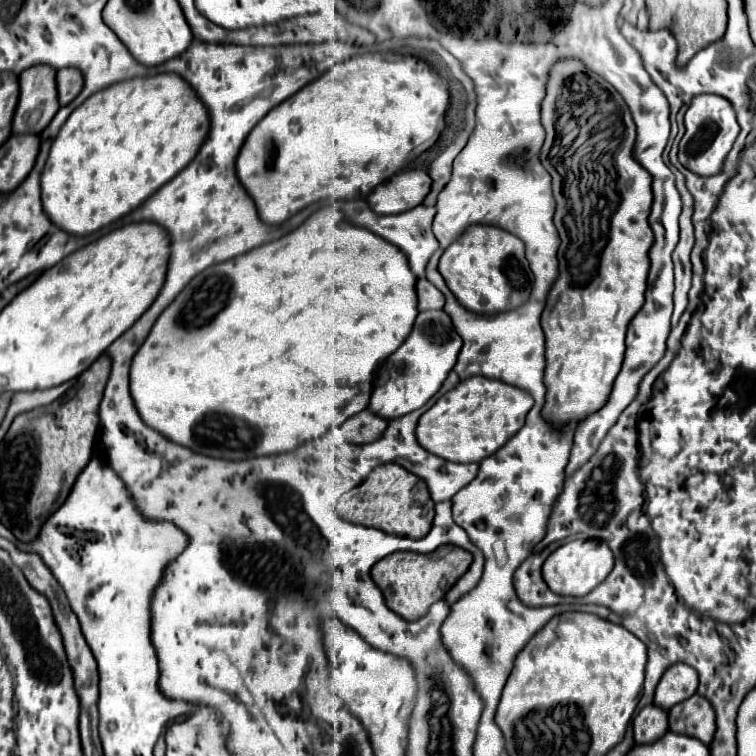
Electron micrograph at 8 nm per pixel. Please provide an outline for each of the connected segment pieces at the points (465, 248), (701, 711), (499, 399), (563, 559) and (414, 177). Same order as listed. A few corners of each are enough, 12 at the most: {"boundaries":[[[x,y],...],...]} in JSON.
{"boundaries":[[[474,224],[440,256],[458,302],[498,314],[526,302],[524,243]],[[698,694],[672,706],[672,732],[710,744],[714,708]],[[472,376],[420,416],[444,460],[480,462],[524,426],[532,396]],[[572,540],[542,566],[560,596],[584,596],[614,568],[604,542]],[[422,168],[398,172],[368,196],[376,214],[420,206],[432,178]]]}

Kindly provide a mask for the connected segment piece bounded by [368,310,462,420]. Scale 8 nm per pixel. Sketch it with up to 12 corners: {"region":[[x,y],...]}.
{"region":[[444,310],[420,312],[386,358],[370,410],[422,408],[462,350]]}

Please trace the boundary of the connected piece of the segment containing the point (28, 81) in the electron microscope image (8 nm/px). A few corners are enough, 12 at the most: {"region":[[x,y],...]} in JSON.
{"region":[[48,64],[20,74],[12,130],[38,134],[58,104],[56,70]]}

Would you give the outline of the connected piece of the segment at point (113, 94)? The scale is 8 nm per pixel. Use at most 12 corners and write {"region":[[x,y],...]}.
{"region":[[174,72],[82,102],[42,172],[86,236],[198,154],[210,116]]}

